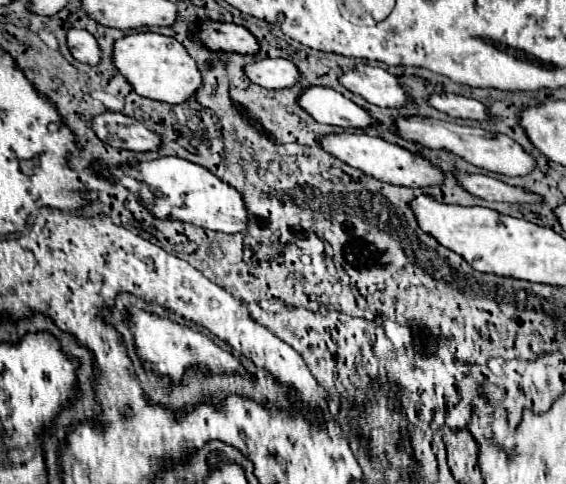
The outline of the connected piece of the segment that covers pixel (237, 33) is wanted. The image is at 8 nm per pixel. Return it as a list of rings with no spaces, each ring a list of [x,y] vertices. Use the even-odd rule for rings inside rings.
[[[197,22],[197,38],[203,38],[211,50],[227,50],[239,54],[259,54],[257,38],[239,24],[225,24],[225,22]]]

